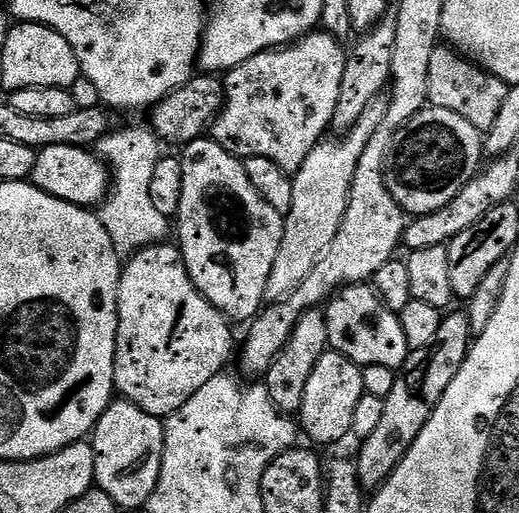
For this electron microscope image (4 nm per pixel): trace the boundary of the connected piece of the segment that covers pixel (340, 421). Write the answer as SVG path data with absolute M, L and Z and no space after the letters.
M335 351L324 353L306 382L306 395L298 414L298 425L303 436L305 433L310 440L317 441L312 442L317 446L336 445L344 436L347 438L352 432L358 399L362 399L364 392L361 366Z

